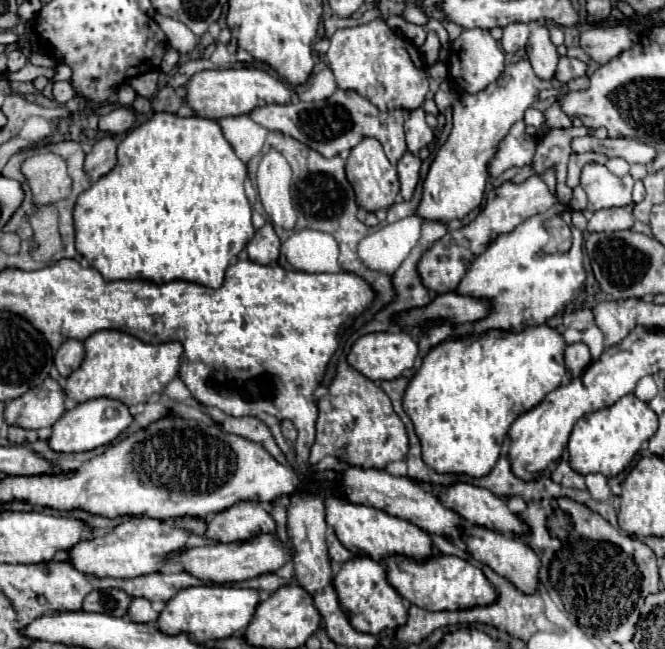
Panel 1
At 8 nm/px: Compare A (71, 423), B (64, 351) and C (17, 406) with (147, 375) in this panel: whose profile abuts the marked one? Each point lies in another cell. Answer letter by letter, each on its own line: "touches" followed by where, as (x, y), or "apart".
A: touches (105, 397)
B: touches (81, 364)
C: touches (65, 392)

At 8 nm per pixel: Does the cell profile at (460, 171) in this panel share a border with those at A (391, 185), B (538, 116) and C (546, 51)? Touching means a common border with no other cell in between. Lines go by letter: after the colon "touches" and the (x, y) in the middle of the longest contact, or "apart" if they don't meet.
A: apart
B: touches (525, 111)
C: touches (535, 72)

